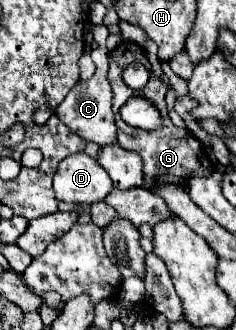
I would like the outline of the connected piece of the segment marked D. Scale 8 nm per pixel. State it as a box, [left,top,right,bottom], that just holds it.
[54,152,112,204]

